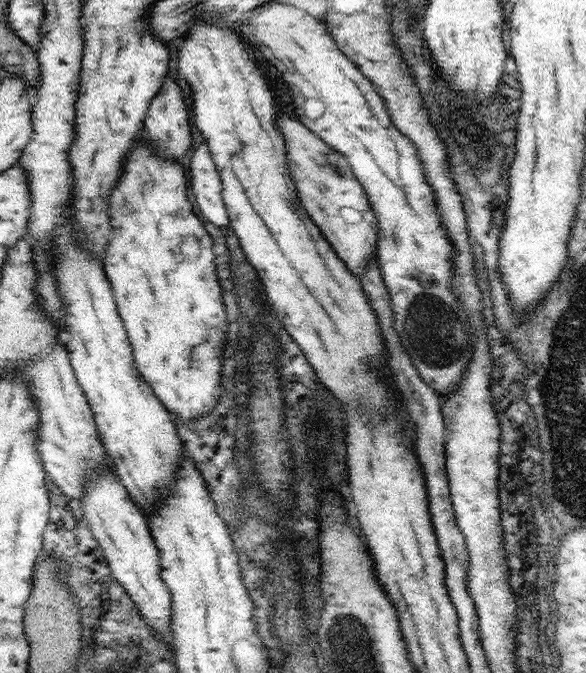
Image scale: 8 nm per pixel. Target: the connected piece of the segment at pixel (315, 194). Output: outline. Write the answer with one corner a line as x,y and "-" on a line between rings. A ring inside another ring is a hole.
280,113
278,127
282,129
286,141
288,169
302,207
328,240
338,258
345,262
349,272
362,279
368,262
377,252
379,230
377,216
372,211
364,187
354,176
346,157
333,150
324,139
297,118

